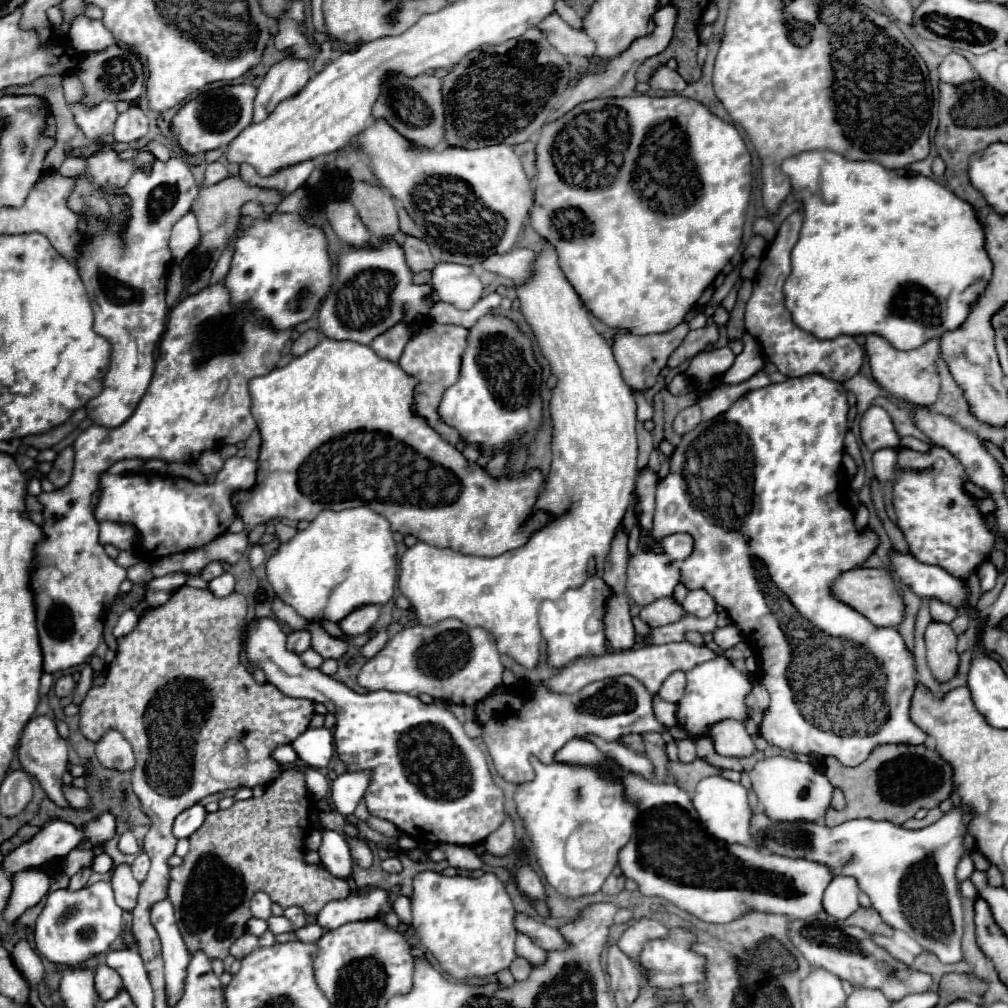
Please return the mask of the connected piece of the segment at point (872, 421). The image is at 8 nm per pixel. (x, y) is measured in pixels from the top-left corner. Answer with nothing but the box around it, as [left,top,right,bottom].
[860,405,900,451]

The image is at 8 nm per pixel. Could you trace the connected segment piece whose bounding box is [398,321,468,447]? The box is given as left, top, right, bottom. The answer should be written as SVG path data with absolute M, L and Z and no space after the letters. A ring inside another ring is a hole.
M428 321L426 325L422 325L412 339L408 341L398 365L416 379L416 387L414 387L414 401L416 401L416 413L422 415L432 429L436 429L448 443L460 447L462 445L462 437L456 433L454 427L446 425L442 421L442 417L438 415L438 405L442 401L442 393L454 385L454 381L458 381L458 373L462 367L462 353L466 351L466 333L468 329L458 327L458 325L438 325Z

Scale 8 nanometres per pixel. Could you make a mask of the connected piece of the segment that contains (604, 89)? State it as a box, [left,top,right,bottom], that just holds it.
[560,5,678,115]

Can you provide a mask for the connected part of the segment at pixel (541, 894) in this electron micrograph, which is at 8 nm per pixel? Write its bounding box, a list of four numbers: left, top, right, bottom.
[516,863,546,901]

